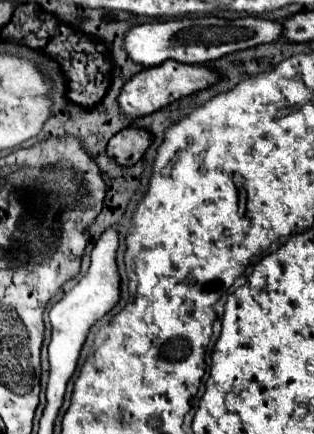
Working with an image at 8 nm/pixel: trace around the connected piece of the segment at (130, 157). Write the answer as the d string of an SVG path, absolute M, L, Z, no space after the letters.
M125 128L107 144L107 156L119 166L135 166L149 144L151 136L145 130Z

